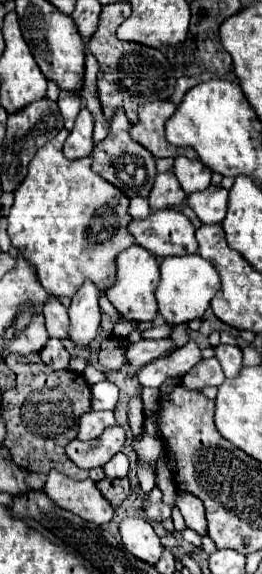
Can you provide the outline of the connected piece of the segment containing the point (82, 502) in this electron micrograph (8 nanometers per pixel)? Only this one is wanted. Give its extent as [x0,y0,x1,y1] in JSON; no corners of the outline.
[43,469,113,525]

